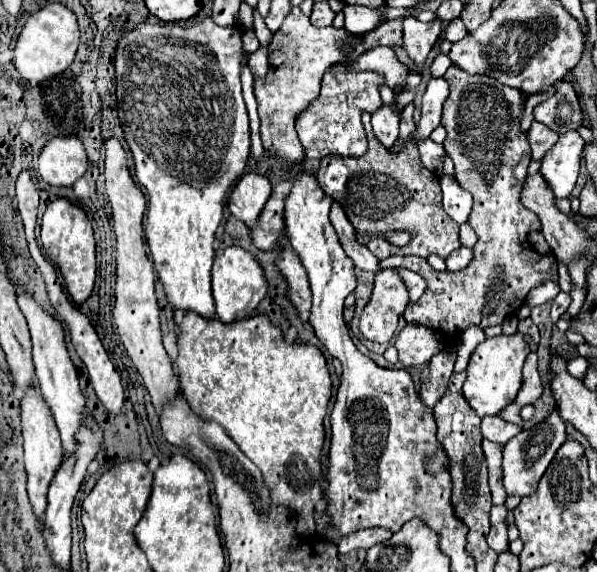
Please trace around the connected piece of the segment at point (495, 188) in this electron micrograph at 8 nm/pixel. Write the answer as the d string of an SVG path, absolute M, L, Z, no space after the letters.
M455 65L443 77L449 81L449 97L443 103L441 117L441 125L447 131L443 147L453 159L457 183L473 195L469 225L479 237L475 259L469 267L455 273L435 271L425 259L415 255L391 256L381 260L380 267L405 267L419 273L429 287L419 301L407 303L403 311L405 321L429 325L445 337L455 339L471 325L481 329L501 325L507 315L513 315L523 305L529 289L549 279L557 281L557 265L553 257L537 253L527 241L527 233L533 229L529 219L535 215L519 199L531 161L527 137L519 133L525 95L485 75L469 75Z

